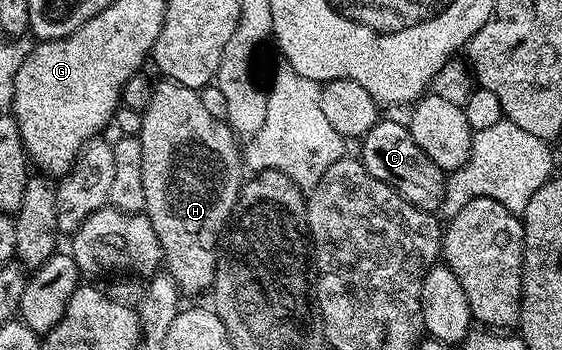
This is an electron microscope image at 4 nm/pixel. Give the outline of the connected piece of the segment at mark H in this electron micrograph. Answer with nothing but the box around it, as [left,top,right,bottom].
[139,81,243,296]

